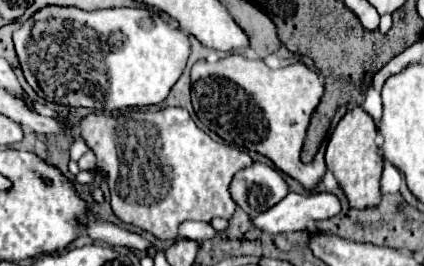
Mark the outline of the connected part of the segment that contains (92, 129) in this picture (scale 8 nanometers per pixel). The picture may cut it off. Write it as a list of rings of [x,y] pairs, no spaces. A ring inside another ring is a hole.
[[[163,108],[157,112],[127,110],[117,116],[89,114],[81,122],[81,138],[95,152],[99,170],[107,174],[113,214],[121,222],[151,232],[159,240],[177,240],[177,228],[185,220],[211,222],[217,216],[231,218],[237,208],[235,200],[231,198],[231,180],[239,170],[251,166],[253,162],[243,150],[209,138],[193,122],[185,108]]]

